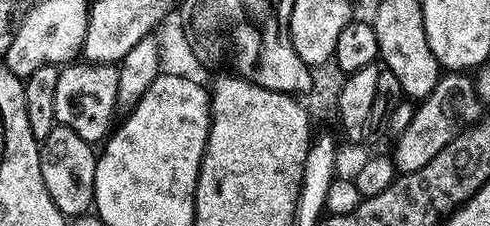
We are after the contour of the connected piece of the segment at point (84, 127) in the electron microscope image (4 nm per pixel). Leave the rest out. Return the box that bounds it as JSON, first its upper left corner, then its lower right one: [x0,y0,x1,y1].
[55,64,119,144]

